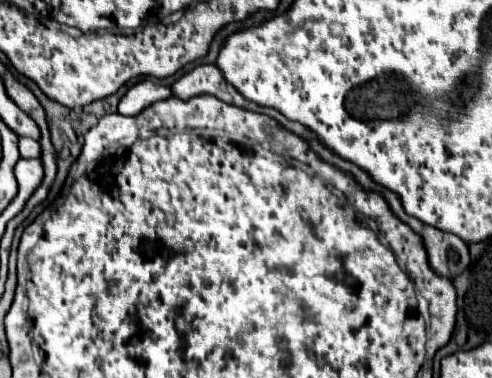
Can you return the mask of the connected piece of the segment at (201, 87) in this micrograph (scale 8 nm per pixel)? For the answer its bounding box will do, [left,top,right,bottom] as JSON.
[173,65,317,139]

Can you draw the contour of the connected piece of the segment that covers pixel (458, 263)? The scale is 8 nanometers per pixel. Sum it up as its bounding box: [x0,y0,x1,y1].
[379,187,469,279]

